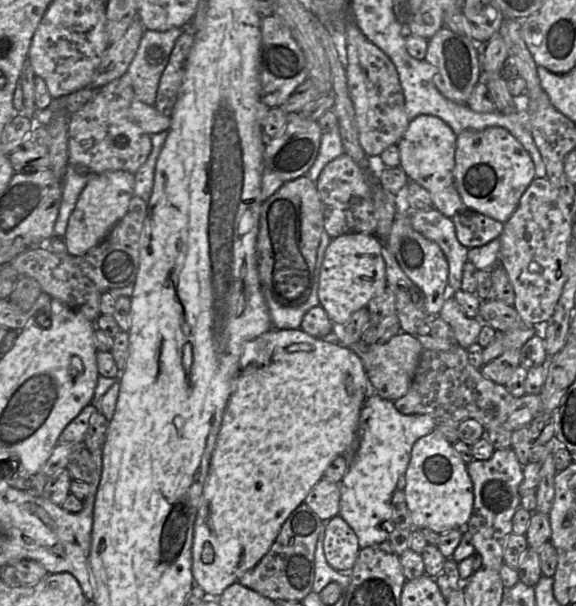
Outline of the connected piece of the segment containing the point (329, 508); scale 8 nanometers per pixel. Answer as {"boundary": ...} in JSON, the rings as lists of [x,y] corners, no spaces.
{"boundary":[[[321,479],[309,492],[304,503],[324,522],[339,514],[340,485]]]}

